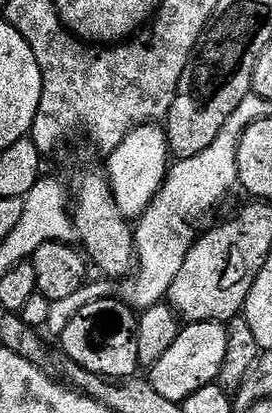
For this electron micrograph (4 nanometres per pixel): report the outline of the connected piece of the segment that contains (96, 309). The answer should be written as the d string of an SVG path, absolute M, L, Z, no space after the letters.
M105 298L88 300L68 320L60 344L64 347L64 356L86 366L94 374L106 374L114 378L137 375L141 367L138 358L138 316L123 299Z

